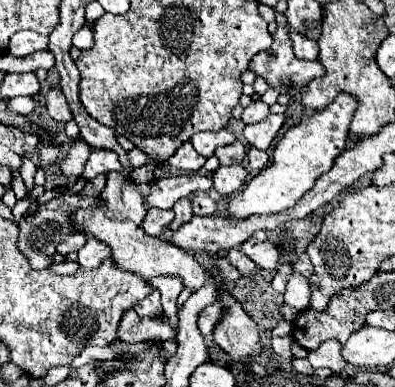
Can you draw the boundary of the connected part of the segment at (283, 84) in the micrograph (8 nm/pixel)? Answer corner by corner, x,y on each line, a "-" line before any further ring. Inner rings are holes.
289,24
279,25
279,29
273,33
271,49
257,53
249,63
249,69
253,69
259,77
267,79
267,83
279,93
301,89
311,79
325,75
325,69
321,67
321,63
301,61
293,55
290,31

